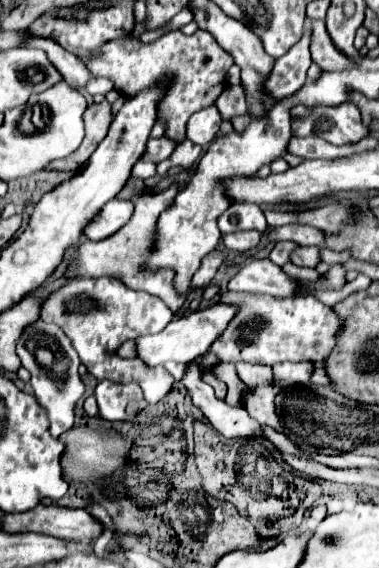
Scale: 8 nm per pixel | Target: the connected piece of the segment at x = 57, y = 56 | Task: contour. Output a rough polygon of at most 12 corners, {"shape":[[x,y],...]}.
{"shape":[[27,38],[23,46],[45,50],[61,78],[77,90],[91,74],[75,54],[51,38]]}

